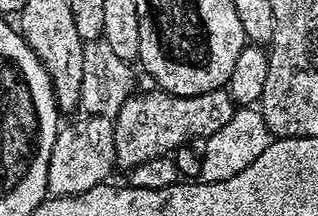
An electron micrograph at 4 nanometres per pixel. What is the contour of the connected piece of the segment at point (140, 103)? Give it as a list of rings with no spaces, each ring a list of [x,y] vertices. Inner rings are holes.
[[[216,88],[207,94],[194,96],[152,91],[138,91],[129,96],[113,121],[118,169],[128,170],[150,158],[173,154],[181,145],[215,134],[215,130],[219,130],[226,122],[231,122],[231,114],[235,111],[233,99],[225,88]]]

